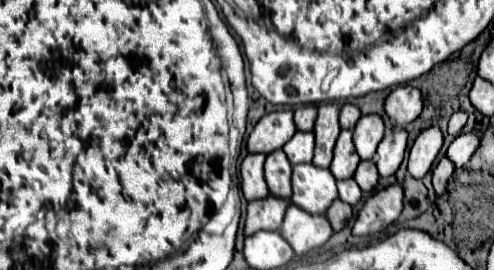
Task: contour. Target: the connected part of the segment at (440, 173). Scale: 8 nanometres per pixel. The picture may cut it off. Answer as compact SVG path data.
M443 156L443 158L439 160L439 164L435 166L435 170L433 170L433 188L435 188L437 196L441 196L441 194L445 192L447 180L451 178L453 170L455 170L455 166L451 164L451 160L449 160L447 156Z

